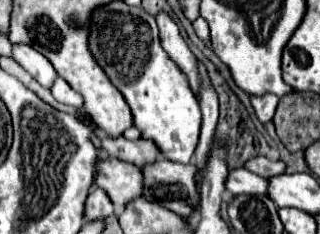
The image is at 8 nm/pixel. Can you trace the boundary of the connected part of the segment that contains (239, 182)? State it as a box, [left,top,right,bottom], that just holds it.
[226,167,266,195]

